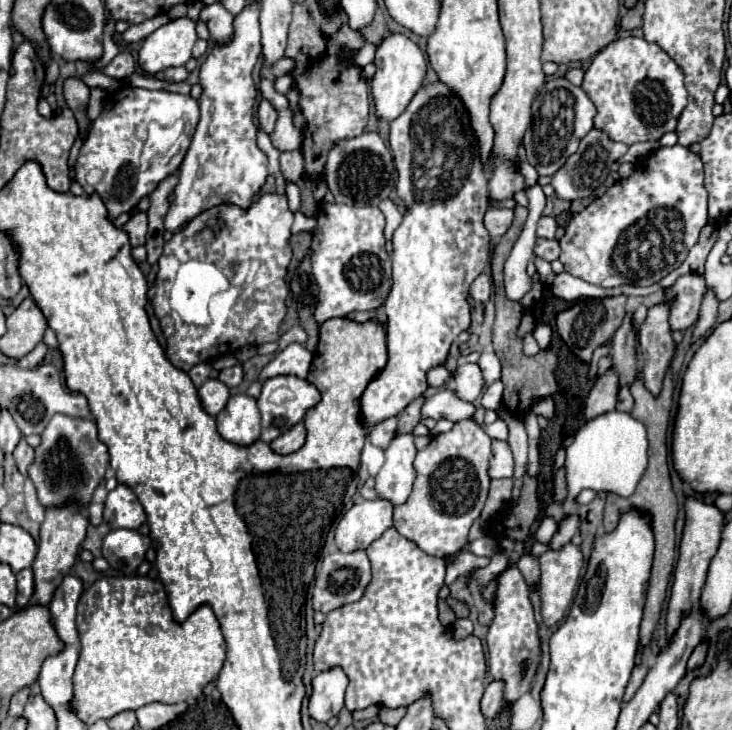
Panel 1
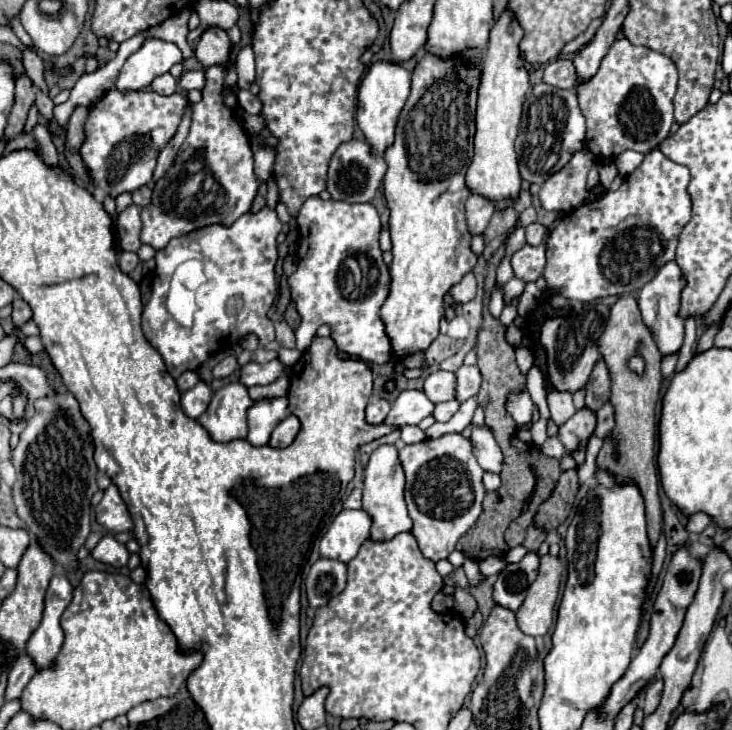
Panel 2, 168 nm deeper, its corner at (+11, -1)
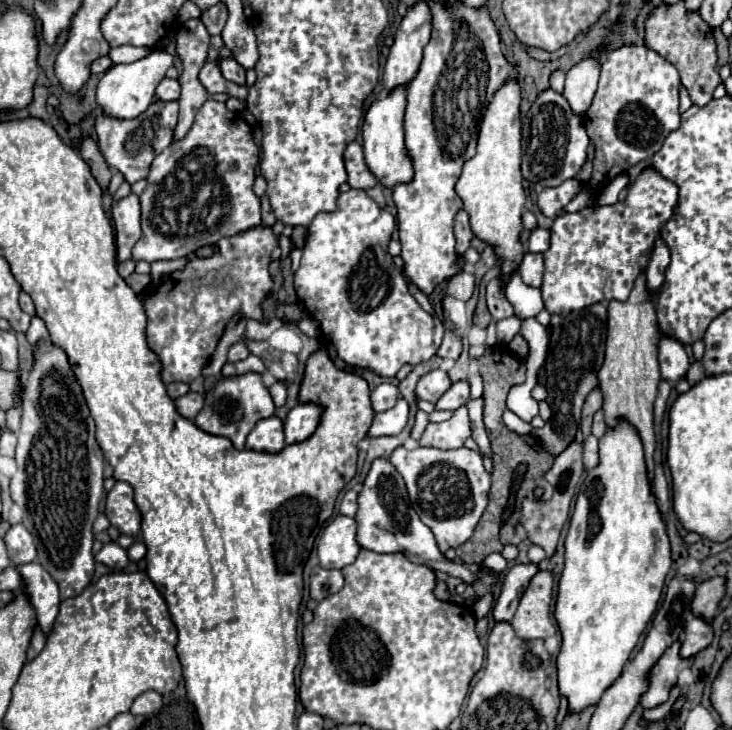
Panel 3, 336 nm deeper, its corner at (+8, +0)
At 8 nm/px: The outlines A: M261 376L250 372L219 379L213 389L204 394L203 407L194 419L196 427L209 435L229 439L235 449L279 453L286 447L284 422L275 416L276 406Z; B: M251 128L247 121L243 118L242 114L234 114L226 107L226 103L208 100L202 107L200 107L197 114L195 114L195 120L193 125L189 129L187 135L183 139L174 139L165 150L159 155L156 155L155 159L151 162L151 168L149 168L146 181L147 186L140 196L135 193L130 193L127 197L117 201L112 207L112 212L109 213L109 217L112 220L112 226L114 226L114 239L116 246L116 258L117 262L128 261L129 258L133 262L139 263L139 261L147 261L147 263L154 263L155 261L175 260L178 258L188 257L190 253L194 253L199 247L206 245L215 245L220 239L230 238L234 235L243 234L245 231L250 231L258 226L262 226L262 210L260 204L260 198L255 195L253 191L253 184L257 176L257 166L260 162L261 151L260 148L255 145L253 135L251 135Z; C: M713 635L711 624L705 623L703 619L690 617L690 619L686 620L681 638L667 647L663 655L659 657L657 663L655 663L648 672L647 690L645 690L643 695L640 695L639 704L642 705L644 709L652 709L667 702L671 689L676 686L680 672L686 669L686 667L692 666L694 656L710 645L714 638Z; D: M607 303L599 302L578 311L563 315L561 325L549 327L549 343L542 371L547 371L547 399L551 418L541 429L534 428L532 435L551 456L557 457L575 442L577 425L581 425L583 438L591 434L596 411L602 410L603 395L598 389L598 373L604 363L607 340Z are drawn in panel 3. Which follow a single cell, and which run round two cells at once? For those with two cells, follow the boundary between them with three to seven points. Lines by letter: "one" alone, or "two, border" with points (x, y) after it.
A: two, border (274, 416), (262, 418), (250, 430), (245, 440), (246, 447)
B: two, border (140, 196), (139, 221), (141, 232), (132, 247), (130, 257)
C: two, border (681, 637), (679, 653), (683, 657), (693, 656)
D: two, border (597, 389), (595, 388), (583, 401), (579, 420), (580, 424)

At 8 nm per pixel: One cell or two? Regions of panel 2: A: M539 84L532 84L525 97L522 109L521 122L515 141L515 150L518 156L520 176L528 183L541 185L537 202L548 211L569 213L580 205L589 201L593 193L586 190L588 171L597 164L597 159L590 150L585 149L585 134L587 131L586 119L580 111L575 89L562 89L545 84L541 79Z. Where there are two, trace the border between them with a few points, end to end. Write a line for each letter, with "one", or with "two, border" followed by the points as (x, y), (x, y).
A: two, border (583, 148), (578, 149), (562, 167), (541, 185)

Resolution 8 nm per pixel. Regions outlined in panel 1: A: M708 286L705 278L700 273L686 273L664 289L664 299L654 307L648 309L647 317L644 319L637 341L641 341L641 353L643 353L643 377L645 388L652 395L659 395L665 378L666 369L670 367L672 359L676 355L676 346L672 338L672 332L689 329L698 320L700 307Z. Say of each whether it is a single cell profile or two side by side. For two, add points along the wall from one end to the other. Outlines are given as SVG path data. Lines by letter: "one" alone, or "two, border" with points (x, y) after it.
A: two, border (661, 302), (664, 302), (669, 308), (668, 323), (672, 331)

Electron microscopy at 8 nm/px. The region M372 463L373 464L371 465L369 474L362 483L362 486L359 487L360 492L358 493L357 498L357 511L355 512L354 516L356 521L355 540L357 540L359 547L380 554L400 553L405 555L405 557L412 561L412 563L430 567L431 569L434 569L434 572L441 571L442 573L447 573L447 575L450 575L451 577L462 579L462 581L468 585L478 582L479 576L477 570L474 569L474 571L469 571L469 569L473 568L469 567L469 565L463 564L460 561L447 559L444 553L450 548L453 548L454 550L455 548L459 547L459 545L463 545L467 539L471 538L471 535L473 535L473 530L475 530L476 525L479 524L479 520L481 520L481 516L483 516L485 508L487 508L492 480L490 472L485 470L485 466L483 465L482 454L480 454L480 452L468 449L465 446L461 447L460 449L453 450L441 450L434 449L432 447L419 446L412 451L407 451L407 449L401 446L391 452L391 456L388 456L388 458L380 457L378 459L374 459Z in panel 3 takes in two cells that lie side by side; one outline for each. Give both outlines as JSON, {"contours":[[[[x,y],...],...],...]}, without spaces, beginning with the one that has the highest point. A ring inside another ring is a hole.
{"contours":[[[[401,446],[391,452],[388,459],[403,477],[412,507],[421,521],[433,531],[443,554],[447,549],[454,550],[471,538],[487,508],[492,483],[480,452],[465,446],[453,450],[419,446],[412,451]]],[[[388,458],[374,459],[371,470],[365,478],[357,498],[356,521],[357,544],[362,549],[375,553],[388,554],[400,553],[407,559],[419,565],[430,567],[434,572],[441,571],[454,578],[462,579],[466,584],[472,585],[478,582],[477,570],[457,560],[450,560],[439,549],[433,531],[427,527],[409,499],[403,477],[391,465]]]]}

